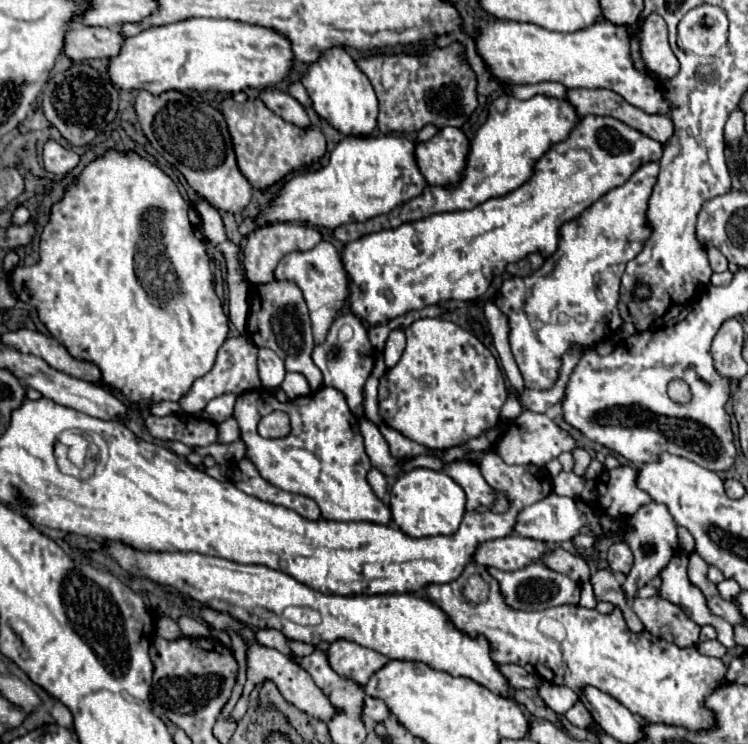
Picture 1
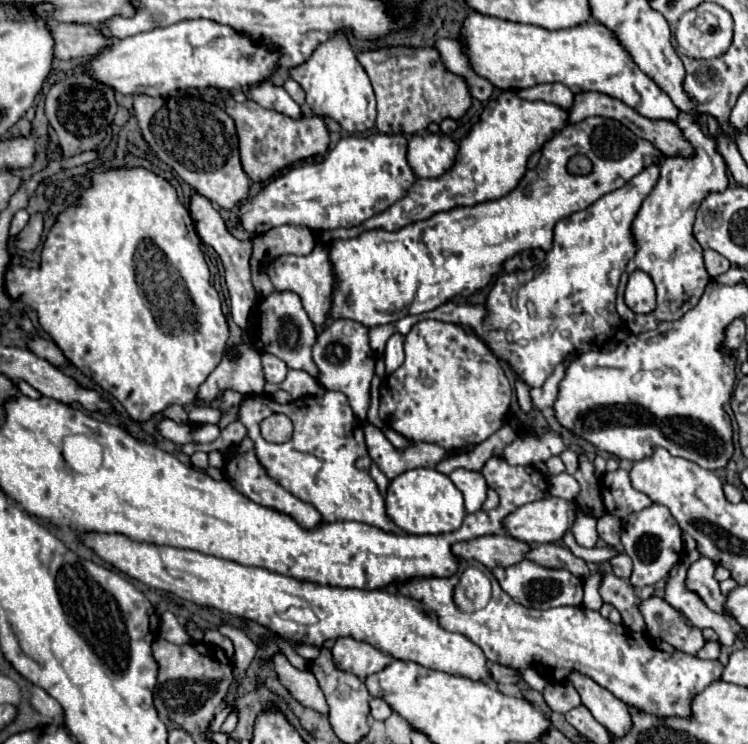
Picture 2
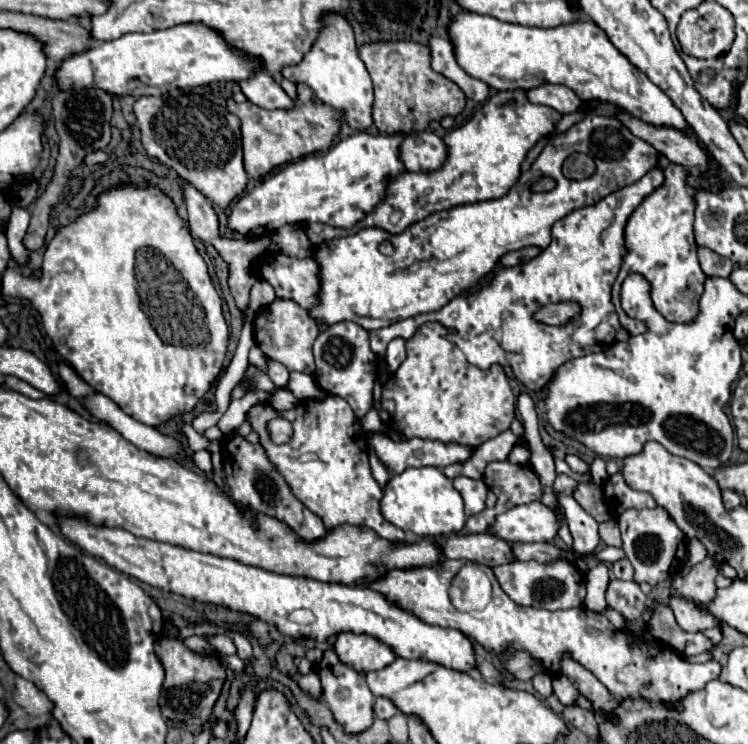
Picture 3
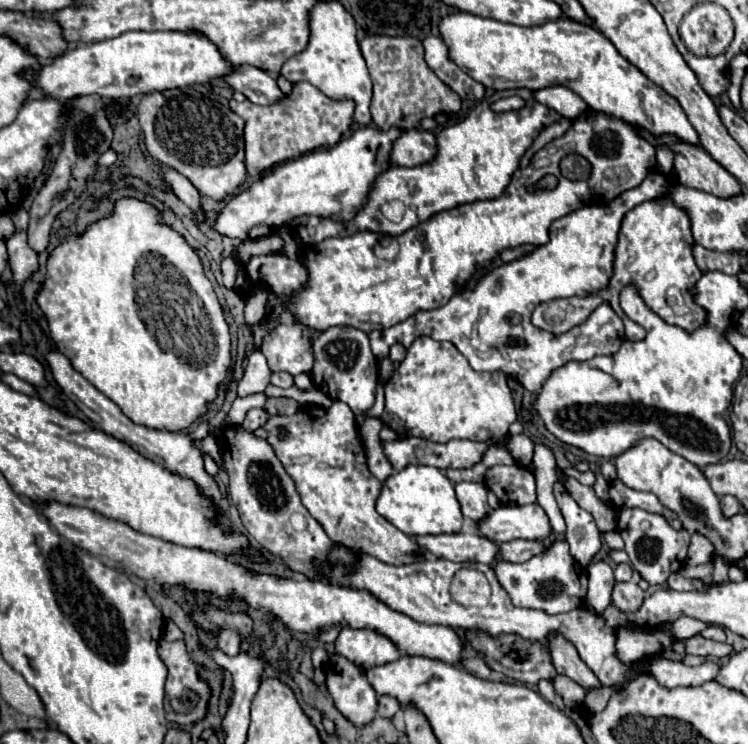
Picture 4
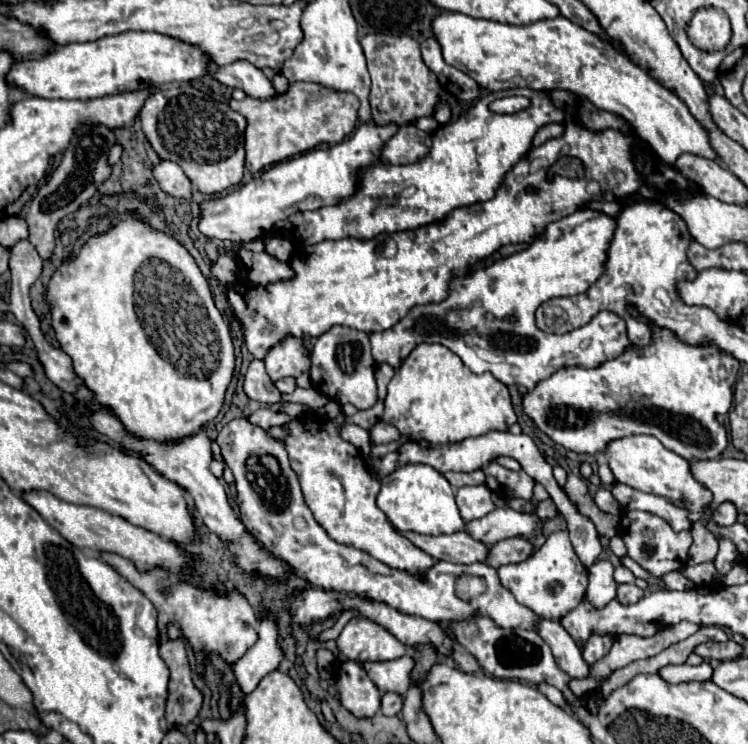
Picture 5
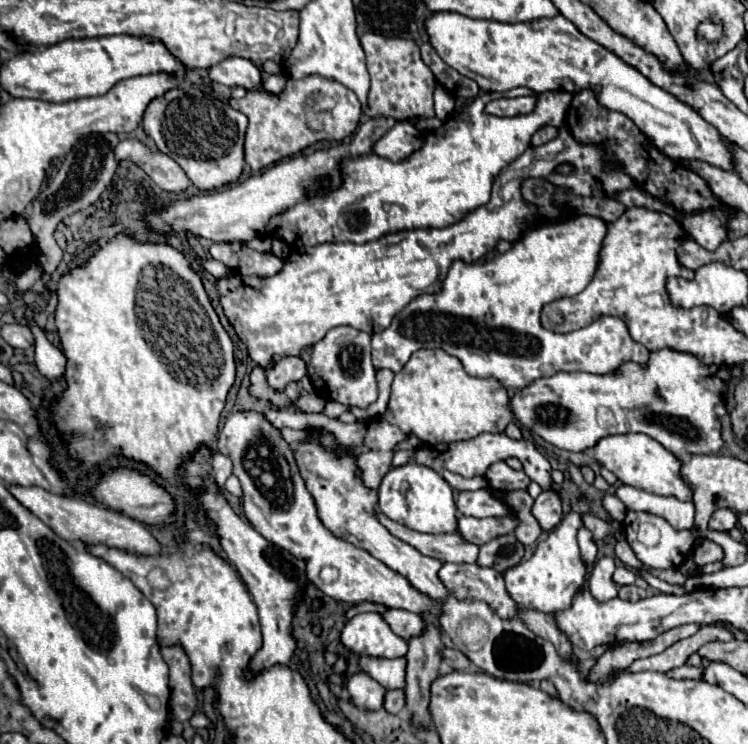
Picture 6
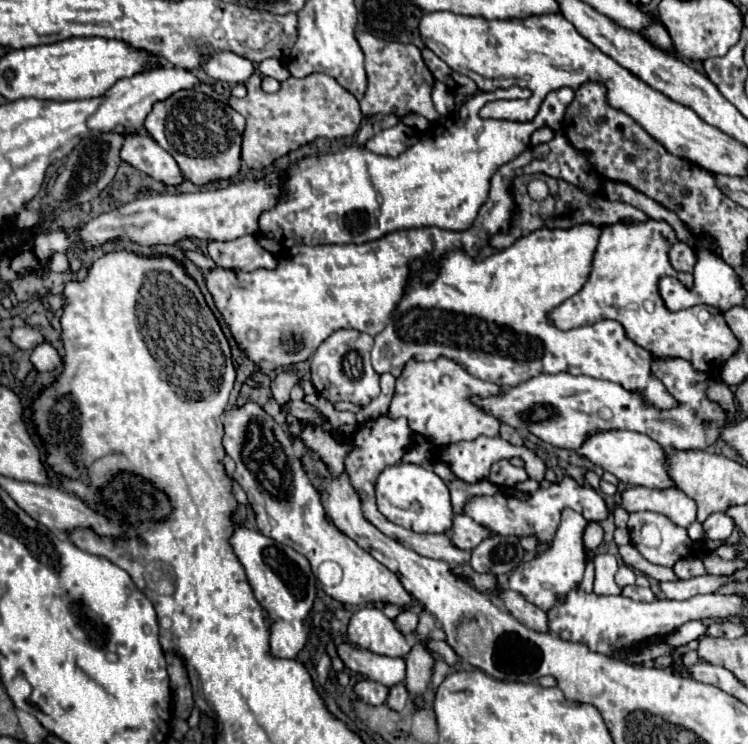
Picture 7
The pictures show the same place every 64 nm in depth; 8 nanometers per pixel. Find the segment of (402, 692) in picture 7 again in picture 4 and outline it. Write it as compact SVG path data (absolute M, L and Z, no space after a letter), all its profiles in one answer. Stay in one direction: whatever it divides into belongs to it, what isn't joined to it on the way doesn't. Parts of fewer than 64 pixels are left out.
M380 696L378 698L378 714L382 718L392 718L398 710L400 710L400 704L396 698L392 698L392 696Z

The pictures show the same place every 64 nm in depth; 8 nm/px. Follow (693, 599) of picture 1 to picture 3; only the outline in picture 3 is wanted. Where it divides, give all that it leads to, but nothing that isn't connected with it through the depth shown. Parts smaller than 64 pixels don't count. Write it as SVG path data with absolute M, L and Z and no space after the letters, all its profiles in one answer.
M672 594L670 596L670 608L674 610L678 624L686 632L702 632L706 628L722 630L722 622L718 618L714 618L706 608L702 608L694 600L688 600L688 598L682 598L678 594Z

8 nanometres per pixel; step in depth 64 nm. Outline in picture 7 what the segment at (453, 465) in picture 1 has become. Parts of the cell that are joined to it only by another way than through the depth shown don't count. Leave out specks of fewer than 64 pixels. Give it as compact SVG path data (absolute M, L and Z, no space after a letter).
M562 478L560 482L552 486L540 486L536 494L532 494L528 500L516 500L512 496L504 494L494 494L494 496L474 496L466 500L464 504L464 514L476 520L478 524L484 524L488 530L502 534L502 536L530 536L534 534L538 538L538 554L548 548L548 540L556 534L556 528L560 524L560 514L564 508L572 508L580 512L586 520L604 520L610 510L606 502L596 494L596 490L586 488L576 484L572 478Z

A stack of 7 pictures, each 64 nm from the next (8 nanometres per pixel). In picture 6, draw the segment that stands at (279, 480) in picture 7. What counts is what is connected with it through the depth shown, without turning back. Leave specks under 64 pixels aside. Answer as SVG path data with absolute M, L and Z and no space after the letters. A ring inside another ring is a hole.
M252 410L230 414L218 434L216 448L232 460L232 472L242 484L244 516L248 518L252 528L274 546L284 548L292 556L304 560L306 578L314 582L326 596L350 604L376 602L414 614L440 616L442 606L428 594L416 590L404 576L390 570L386 564L382 564L362 548L336 538L332 532L328 532L328 528L324 528L324 524L316 516L314 500L296 468L292 448L282 440L280 432L270 422L266 422L262 414ZM324 566L332 566L338 570L338 578L330 584L320 578L320 570Z

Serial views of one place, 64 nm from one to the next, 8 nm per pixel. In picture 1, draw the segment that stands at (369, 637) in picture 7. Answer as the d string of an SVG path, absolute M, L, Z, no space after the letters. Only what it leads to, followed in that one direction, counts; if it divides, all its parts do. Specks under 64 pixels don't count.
M348 640L332 642L326 654L328 664L336 674L354 680L360 686L364 686L370 680L370 676L388 662L384 654Z

